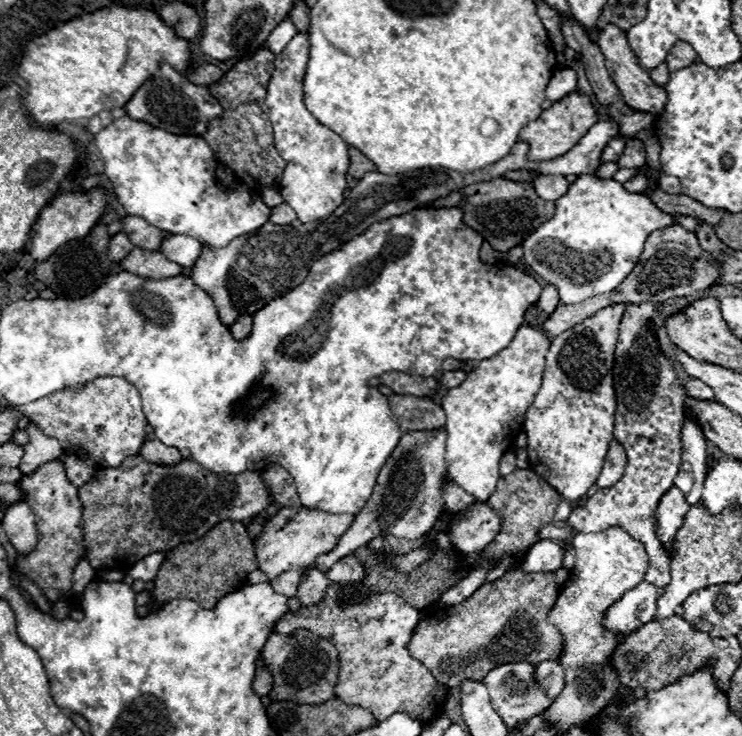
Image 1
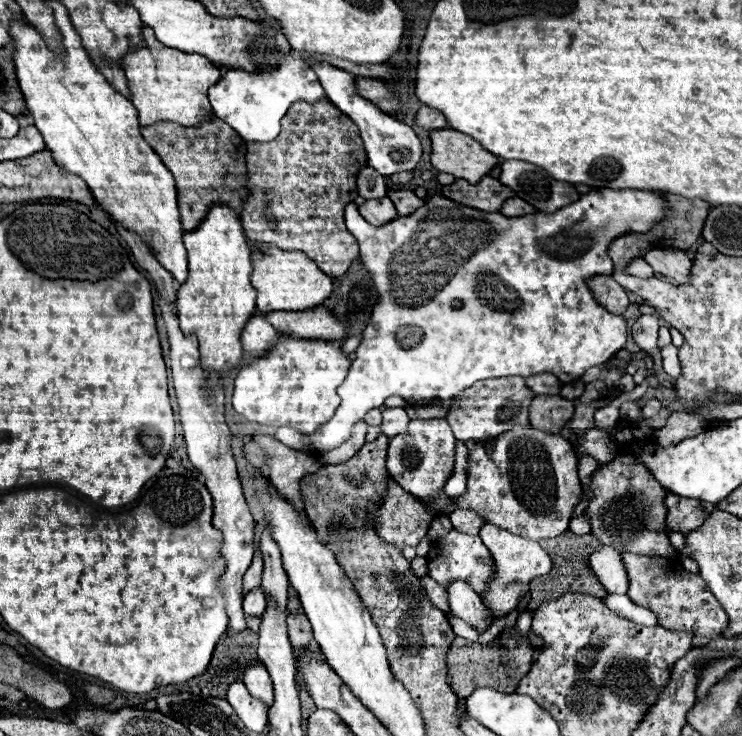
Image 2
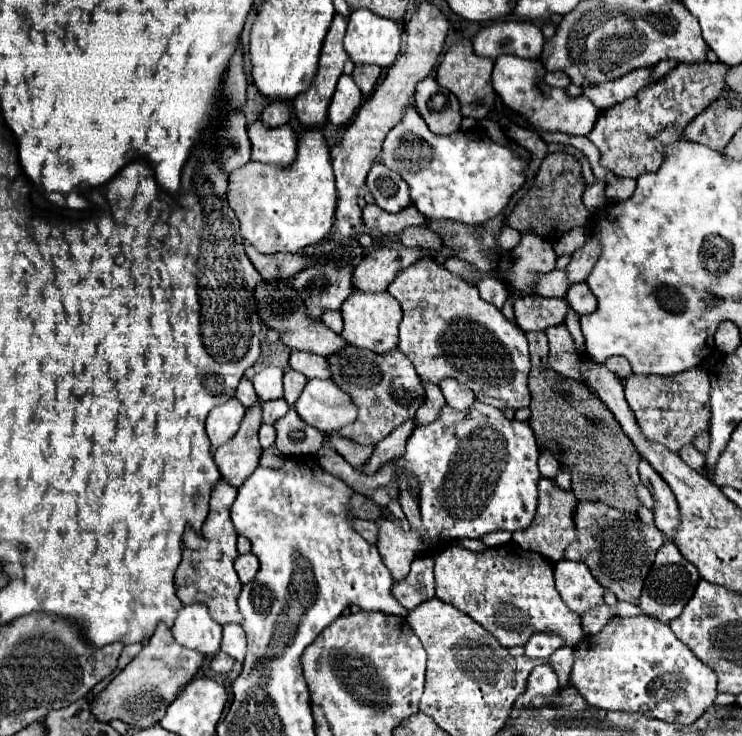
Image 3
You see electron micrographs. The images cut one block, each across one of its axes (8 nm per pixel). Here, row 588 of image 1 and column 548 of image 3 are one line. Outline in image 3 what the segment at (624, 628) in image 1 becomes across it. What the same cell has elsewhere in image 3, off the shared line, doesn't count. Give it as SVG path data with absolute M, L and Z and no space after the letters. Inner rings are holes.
M540 632L540 634L532 634L532 638L524 646L524 650L530 658L548 658L552 654L552 650L558 650L562 646L566 646L566 644L564 644L564 640L560 640L560 634Z

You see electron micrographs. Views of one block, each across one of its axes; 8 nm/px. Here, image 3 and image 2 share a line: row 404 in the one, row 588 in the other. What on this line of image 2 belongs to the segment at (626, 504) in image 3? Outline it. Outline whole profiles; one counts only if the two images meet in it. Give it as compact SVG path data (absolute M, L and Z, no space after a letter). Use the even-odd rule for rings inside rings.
M566 530L564 534L550 538L550 540L540 540L542 548L546 548L546 552L552 558L552 570L546 576L534 578L530 582L530 602L528 608L536 610L540 604L544 604L546 600L556 600L560 596L564 596L566 592L576 592L576 594L588 594L588 596L598 596L598 598L606 598L608 592L604 590L604 586L598 582L596 574L592 572L592 568L588 566L588 558L592 552L596 552L602 544L592 536L592 534L584 534L584 536L576 536L570 530Z

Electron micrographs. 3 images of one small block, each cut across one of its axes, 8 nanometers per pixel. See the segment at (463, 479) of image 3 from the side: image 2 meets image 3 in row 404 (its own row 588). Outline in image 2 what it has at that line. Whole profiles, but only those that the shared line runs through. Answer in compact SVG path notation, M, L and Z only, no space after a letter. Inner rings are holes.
M452 530L440 540L430 542L430 546L432 550L428 554L428 576L434 578L440 586L448 588L454 580L462 580L462 582L468 582L478 594L484 594L484 590L488 590L488 582L492 580L494 566L492 566L492 554L480 542L480 536L460 534Z

